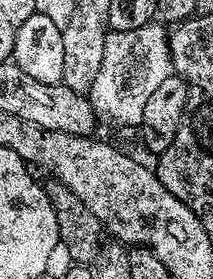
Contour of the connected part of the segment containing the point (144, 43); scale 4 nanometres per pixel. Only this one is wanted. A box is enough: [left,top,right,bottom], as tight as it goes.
[88,21,173,125]

